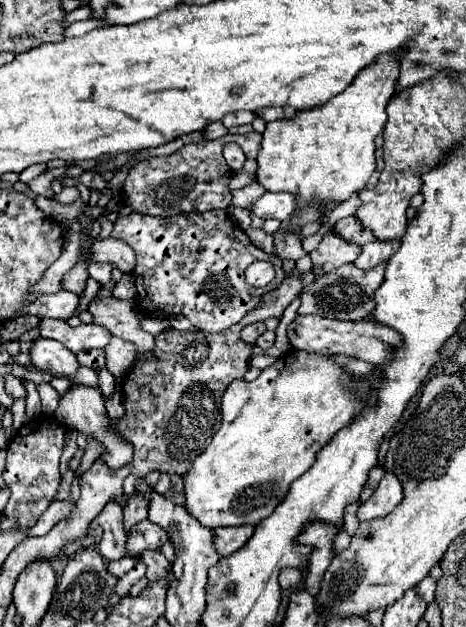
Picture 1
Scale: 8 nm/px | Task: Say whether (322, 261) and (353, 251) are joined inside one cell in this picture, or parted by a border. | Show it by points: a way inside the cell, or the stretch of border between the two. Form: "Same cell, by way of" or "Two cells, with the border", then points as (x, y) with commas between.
Same cell, by way of (322, 260)

